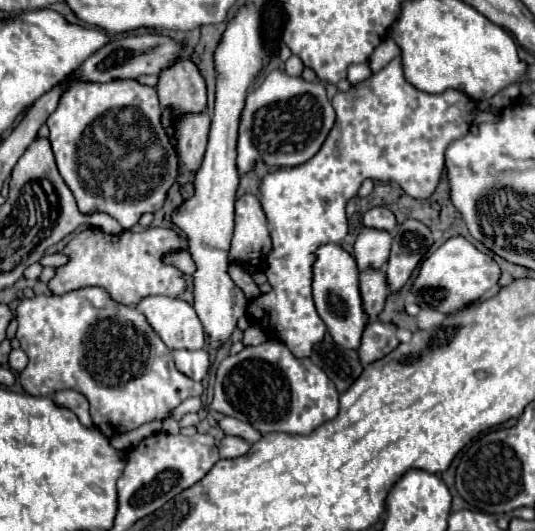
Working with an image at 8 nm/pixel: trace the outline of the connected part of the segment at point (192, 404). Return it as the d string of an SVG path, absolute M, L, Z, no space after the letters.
M189 398L189 400L185 400L185 402L175 410L173 418L175 418L175 420L179 420L183 414L187 414L187 412L199 412L202 408L203 403L199 398Z

